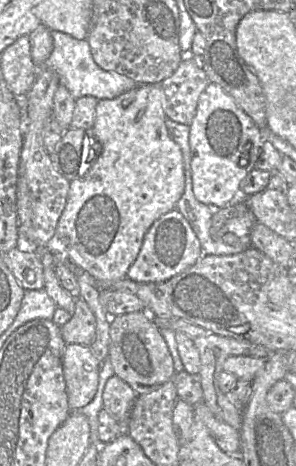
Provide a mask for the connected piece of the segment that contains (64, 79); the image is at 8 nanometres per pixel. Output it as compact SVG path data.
M56 30L51 31L51 35L54 48L41 68L55 71L60 78L60 84L69 90L74 99L82 96L93 96L98 100L114 99L140 85L125 75L115 71L106 71L99 67L93 59L87 39L78 40L69 34Z

